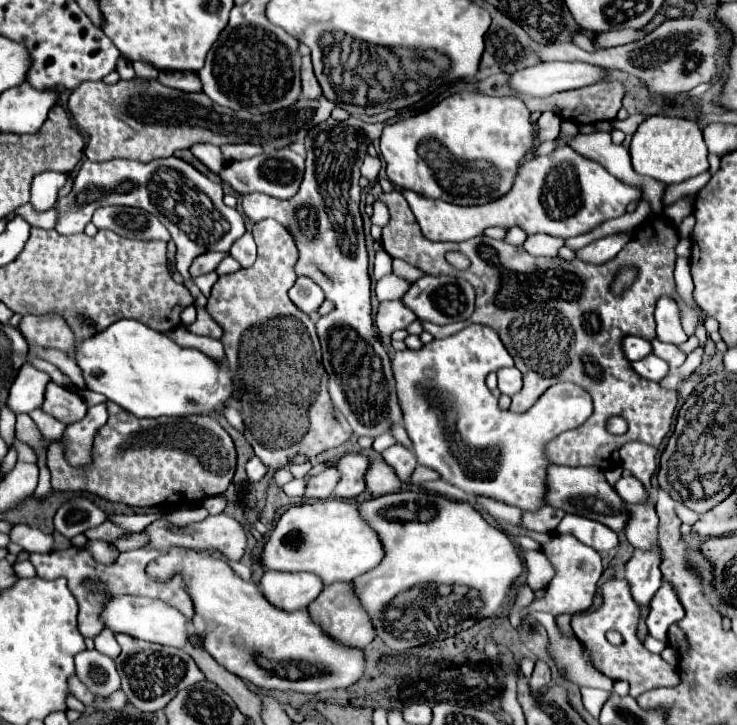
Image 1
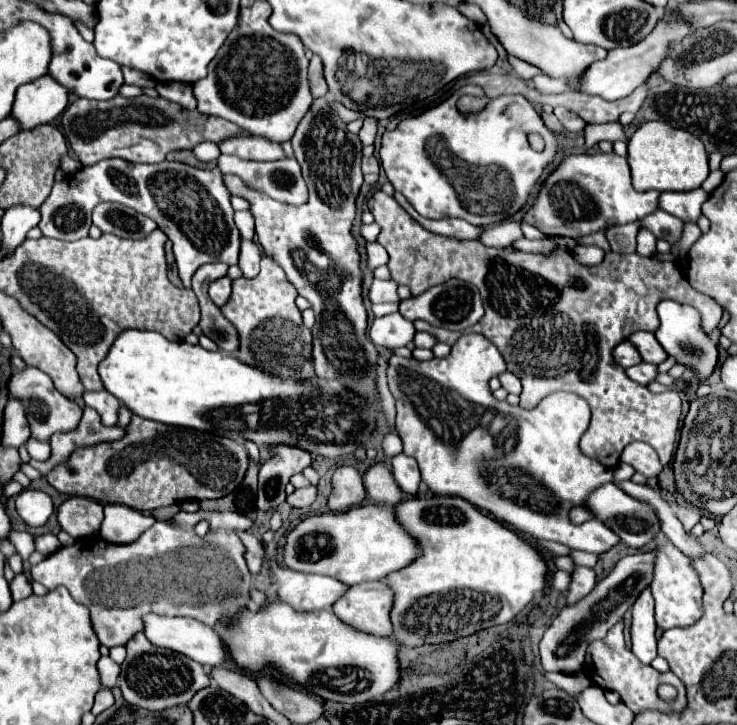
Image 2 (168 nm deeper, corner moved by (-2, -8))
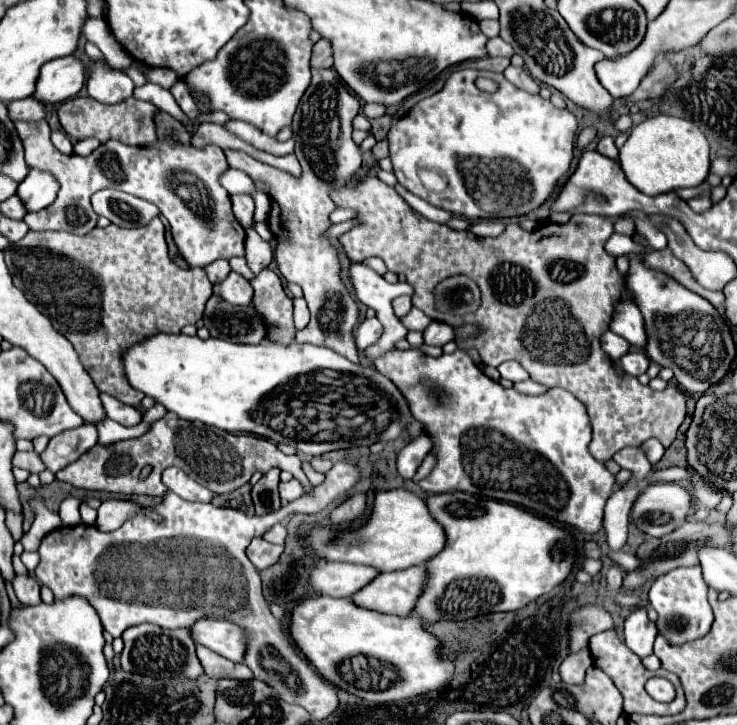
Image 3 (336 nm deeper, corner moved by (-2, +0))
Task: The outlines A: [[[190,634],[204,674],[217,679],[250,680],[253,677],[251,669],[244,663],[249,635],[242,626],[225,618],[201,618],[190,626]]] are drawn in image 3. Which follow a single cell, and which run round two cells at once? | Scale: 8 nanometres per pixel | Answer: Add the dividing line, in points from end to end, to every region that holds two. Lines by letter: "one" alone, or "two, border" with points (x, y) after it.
A: two, border (195, 642), (209, 647), (232, 661), (243, 663)

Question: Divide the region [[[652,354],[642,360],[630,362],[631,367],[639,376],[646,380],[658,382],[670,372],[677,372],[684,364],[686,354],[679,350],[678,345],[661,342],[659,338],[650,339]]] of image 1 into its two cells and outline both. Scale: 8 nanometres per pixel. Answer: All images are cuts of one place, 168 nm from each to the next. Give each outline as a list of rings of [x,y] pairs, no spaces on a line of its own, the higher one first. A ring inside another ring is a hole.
[[[659,338],[650,339],[650,343],[653,355],[664,360],[669,365],[671,372],[677,372],[678,368],[684,364],[687,356],[683,351],[679,350],[678,345],[661,342]]]
[[[653,353],[645,356],[642,360],[630,362],[631,367],[639,376],[646,380],[658,382],[670,373],[669,365],[664,360],[654,356]]]

